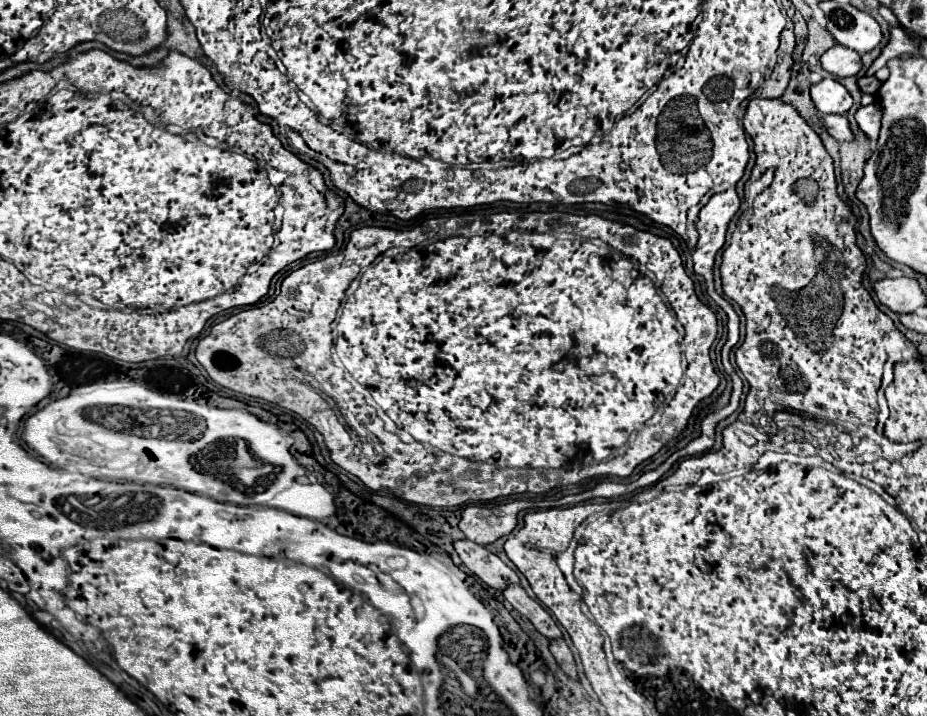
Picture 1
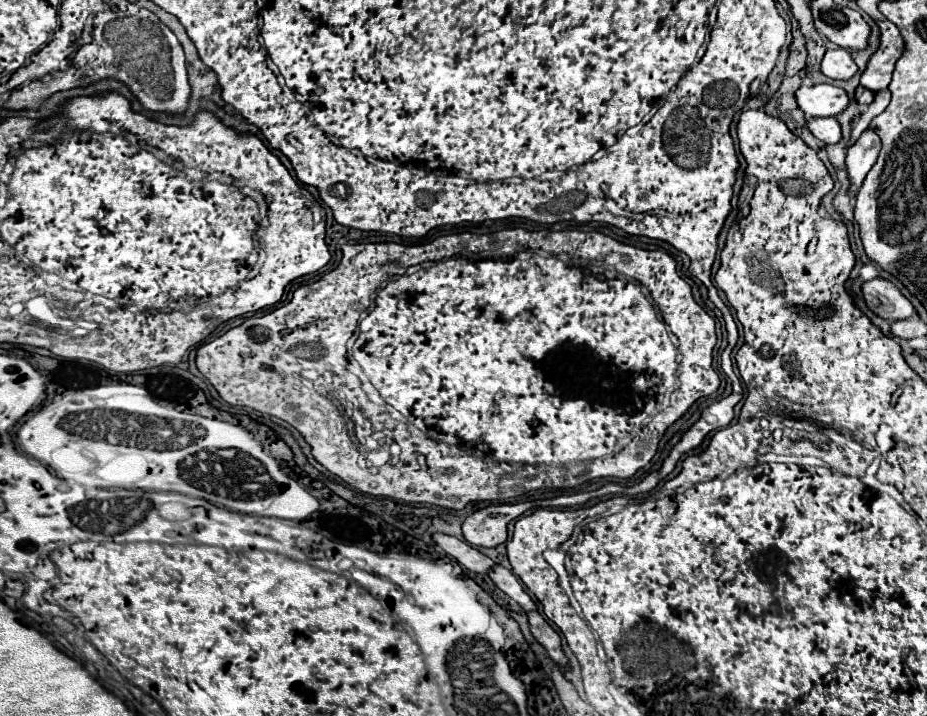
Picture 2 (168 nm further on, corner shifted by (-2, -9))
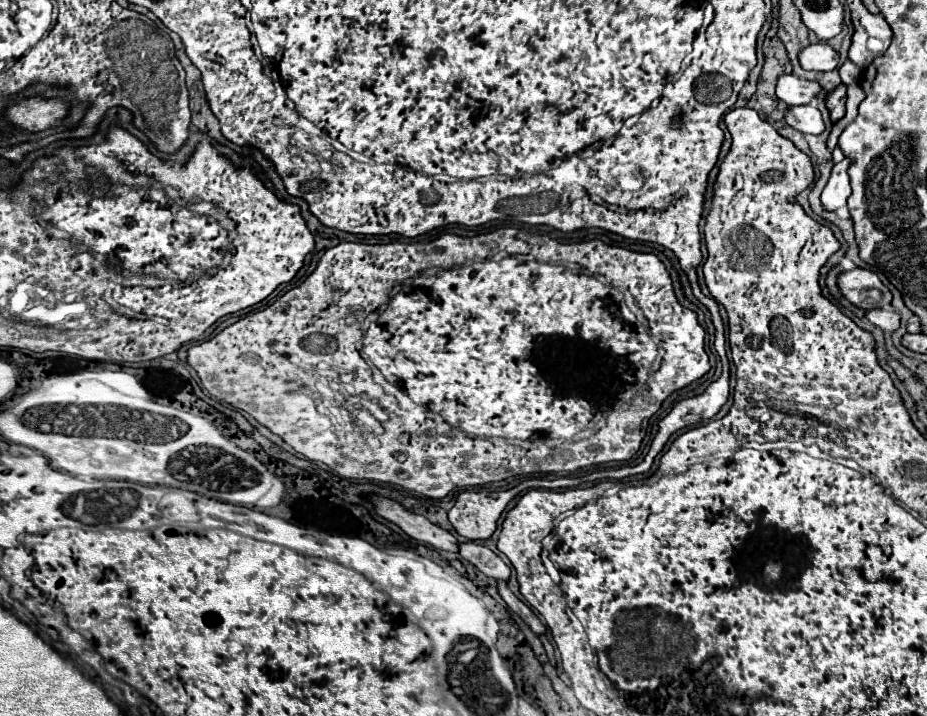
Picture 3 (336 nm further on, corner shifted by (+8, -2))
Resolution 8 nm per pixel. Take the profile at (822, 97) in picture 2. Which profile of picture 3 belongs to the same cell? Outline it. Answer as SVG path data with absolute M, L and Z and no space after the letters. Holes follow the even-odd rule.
M795 75L777 77L777 97L787 105L807 105L819 91L821 85L817 81L805 81Z

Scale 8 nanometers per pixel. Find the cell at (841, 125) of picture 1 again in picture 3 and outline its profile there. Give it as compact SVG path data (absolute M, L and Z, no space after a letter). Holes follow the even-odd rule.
M801 105L801 107L787 107L785 111L785 121L801 131L801 133L813 133L819 135L825 131L825 123L821 119L821 113L813 105Z

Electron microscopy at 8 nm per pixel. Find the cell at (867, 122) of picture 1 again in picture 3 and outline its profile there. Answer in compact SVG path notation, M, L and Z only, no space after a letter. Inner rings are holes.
M843 159L841 163L837 163L833 167L829 183L825 185L825 189L821 193L821 207L825 211L835 211L835 209L847 205L847 197L851 193L847 169L849 169L849 161L847 159Z

